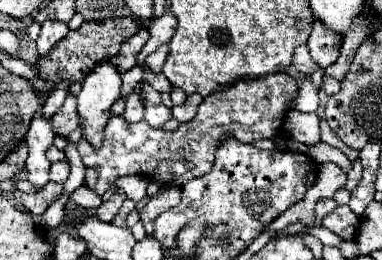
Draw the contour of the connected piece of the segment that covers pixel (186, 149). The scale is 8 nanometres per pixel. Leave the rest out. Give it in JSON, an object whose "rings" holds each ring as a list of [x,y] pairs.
{"rings":[[[269,74],[253,80],[241,80],[223,92],[207,96],[199,106],[197,116],[185,124],[179,124],[171,132],[151,128],[145,120],[131,124],[121,116],[113,116],[105,126],[101,150],[93,150],[85,138],[81,138],[77,150],[83,164],[99,172],[99,182],[95,186],[99,196],[103,196],[113,182],[125,174],[147,174],[155,182],[183,186],[211,170],[217,146],[225,134],[249,142],[285,136],[285,114],[289,110],[289,102],[297,96],[297,90],[297,80],[289,74]]]}

